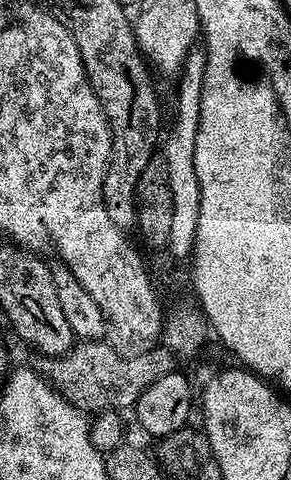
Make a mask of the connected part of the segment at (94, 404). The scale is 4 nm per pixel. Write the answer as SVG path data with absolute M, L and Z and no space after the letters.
M82 341L66 354L47 358L43 363L41 374L75 407L87 413L121 412L122 407L133 408L152 381L176 369L176 356L163 345L143 355L131 355L119 351L110 341Z

